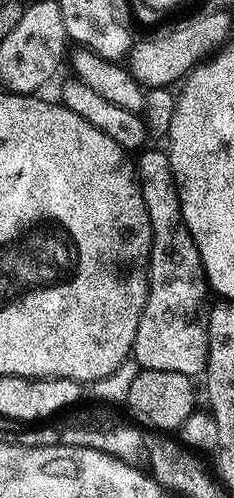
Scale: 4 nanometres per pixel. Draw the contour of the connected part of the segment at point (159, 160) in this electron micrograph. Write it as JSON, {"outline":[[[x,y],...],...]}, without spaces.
{"outline":[[[142,150],[135,159],[137,184],[141,190],[143,205],[147,205],[147,217],[151,221],[151,249],[149,250],[149,296],[145,299],[143,317],[139,317],[139,329],[135,333],[132,358],[137,361],[141,369],[147,371],[183,373],[190,377],[197,377],[204,372],[205,363],[209,360],[205,270],[195,241],[183,221],[183,209],[169,156],[164,150],[149,150]]]}

